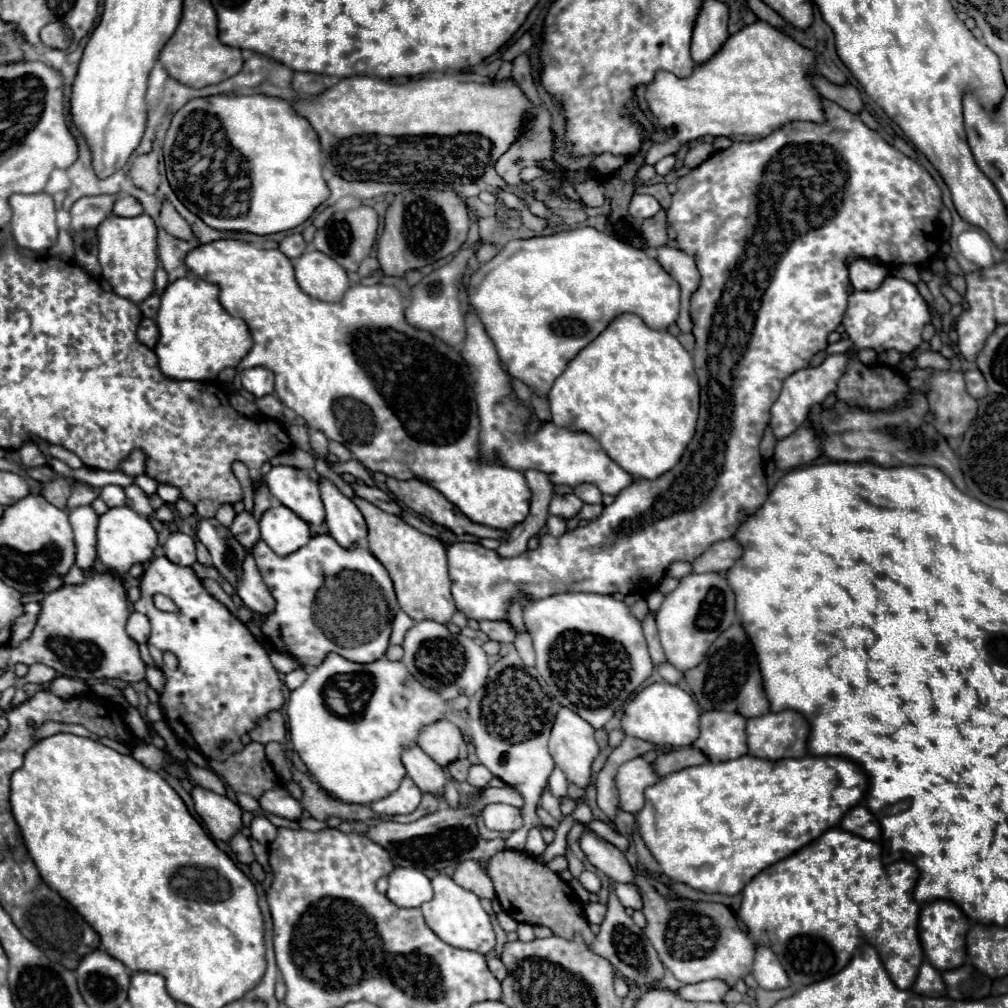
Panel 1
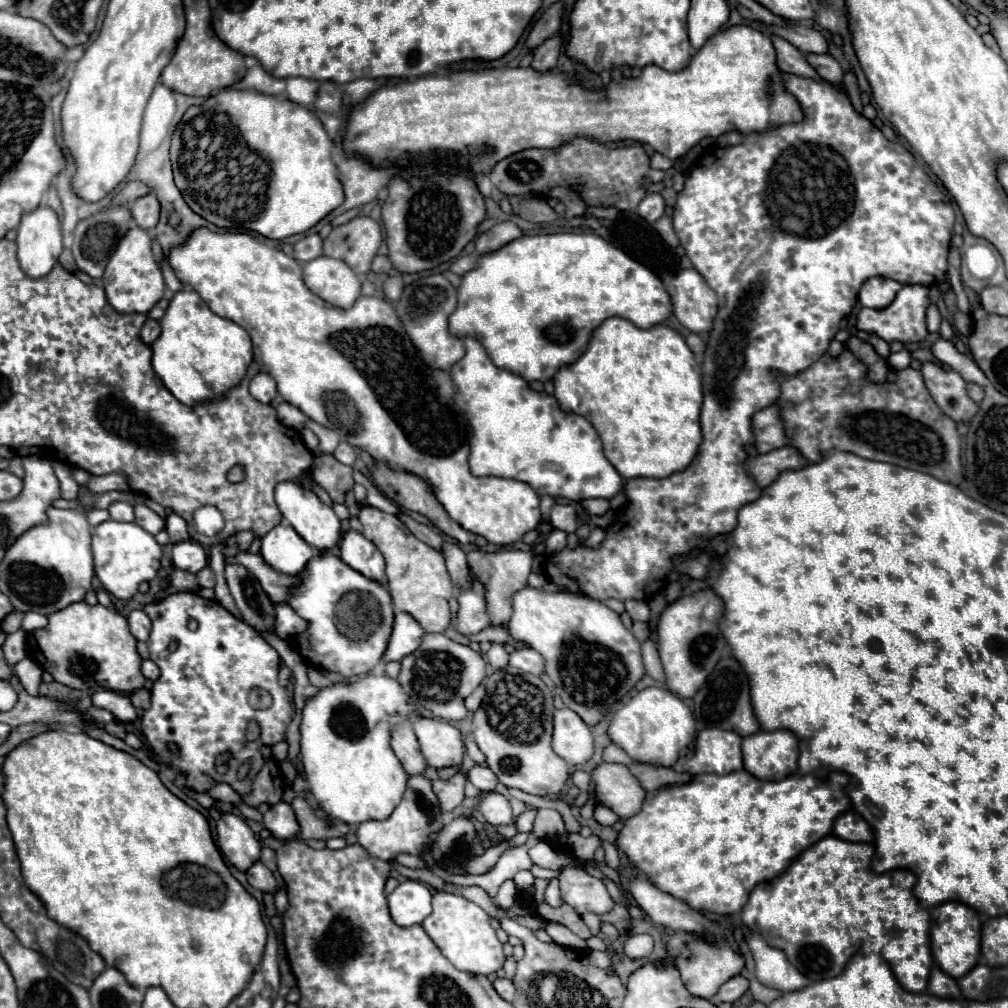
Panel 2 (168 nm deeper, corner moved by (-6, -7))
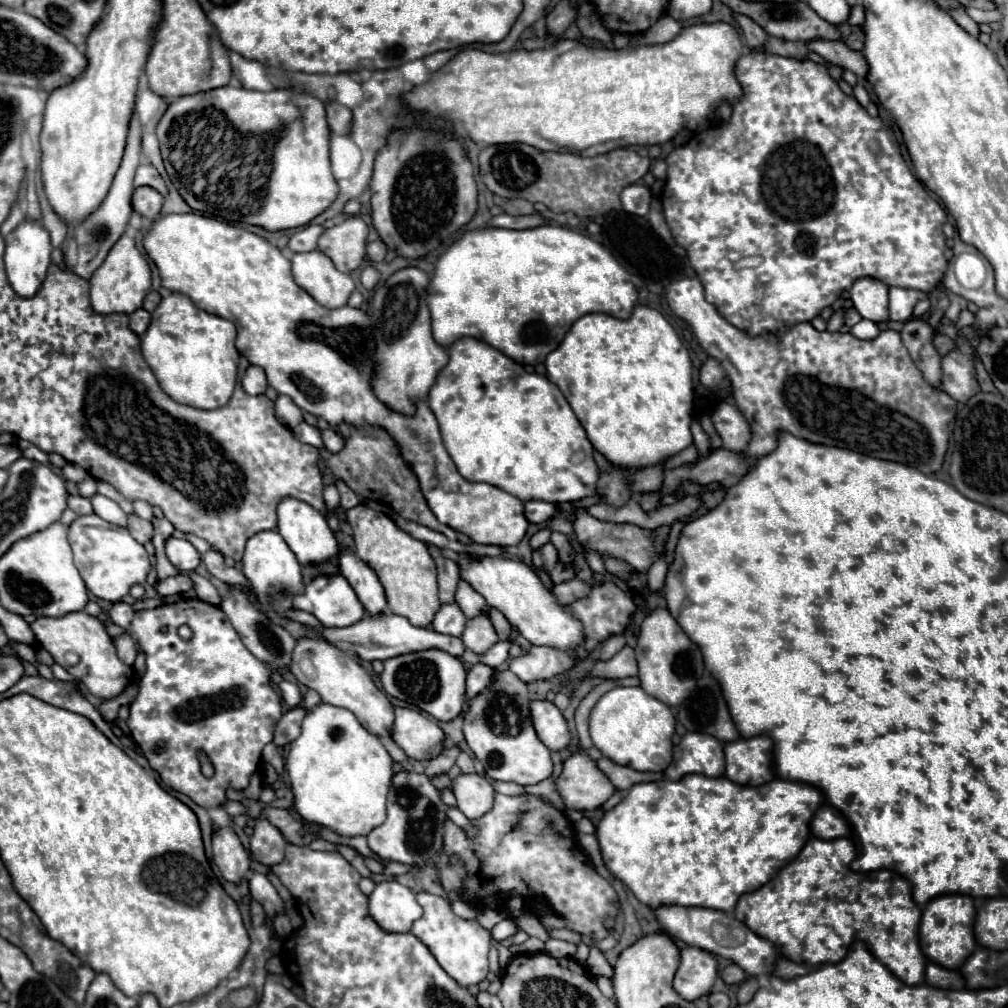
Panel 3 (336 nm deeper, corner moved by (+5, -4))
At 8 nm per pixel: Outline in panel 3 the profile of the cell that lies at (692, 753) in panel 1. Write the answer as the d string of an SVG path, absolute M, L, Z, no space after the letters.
M601 757L597 761L597 767L607 775L607 779L621 791L627 791L631 789L633 785L637 783L643 783L643 781L661 781L663 779L663 773L639 773L635 769L627 769L623 765L615 765L615 761L607 759L607 757Z

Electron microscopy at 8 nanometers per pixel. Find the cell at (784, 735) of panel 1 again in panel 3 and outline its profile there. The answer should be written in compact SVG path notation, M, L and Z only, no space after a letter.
M751 737L727 743L725 751L725 777L737 785L759 787L773 779L771 753L773 743L769 737Z

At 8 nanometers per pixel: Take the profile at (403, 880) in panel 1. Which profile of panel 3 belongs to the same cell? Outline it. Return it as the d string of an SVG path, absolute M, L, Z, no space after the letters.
M391 879L379 883L369 895L369 915L387 933L407 933L423 909L411 889Z

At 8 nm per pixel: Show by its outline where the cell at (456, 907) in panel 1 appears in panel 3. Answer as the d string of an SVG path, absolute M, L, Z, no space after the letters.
M423 891L417 895L417 903L423 907L423 915L413 923L411 933L427 945L427 949L433 953L433 957L445 969L445 973L453 977L461 987L481 983L489 973L487 953L491 945L491 935L477 921L465 921L457 917L451 909L451 903L445 897L437 897Z

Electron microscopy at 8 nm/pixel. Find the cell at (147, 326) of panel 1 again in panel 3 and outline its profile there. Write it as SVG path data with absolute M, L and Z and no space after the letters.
M137 309L135 313L129 315L129 327L137 335L143 335L147 331L149 321L151 321L151 313L147 313L145 309Z

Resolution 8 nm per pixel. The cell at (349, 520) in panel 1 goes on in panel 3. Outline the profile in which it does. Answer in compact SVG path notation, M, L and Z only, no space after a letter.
M341 553L339 567L341 567L341 575L349 581L349 585L357 593L357 599L361 601L365 615L371 617L371 615L389 613L383 585L379 583L375 571L369 565L359 561L355 553Z

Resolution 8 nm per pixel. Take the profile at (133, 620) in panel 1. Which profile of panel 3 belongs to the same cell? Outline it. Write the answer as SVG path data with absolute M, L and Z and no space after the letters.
M123 601L113 603L113 607L109 609L109 617L111 617L111 621L113 621L115 625L123 627L123 629L127 629L127 627L131 625L133 615L135 615L135 611L131 609L131 605L127 605L127 603L123 603Z

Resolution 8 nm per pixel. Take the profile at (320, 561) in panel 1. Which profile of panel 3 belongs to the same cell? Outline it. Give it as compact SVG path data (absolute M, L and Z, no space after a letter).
M341 575L315 577L293 605L313 613L325 627L349 627L363 619L363 605L355 601L355 591Z

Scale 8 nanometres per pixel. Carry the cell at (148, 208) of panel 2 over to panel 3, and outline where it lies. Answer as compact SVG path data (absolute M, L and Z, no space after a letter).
M137 187L133 193L133 209L147 219L157 219L163 201L165 197L153 187Z

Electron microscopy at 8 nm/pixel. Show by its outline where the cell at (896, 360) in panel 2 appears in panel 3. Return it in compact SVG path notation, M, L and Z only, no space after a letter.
M861 319L859 323L855 323L851 327L851 333L857 337L857 339L875 339L879 335L879 327L875 321L869 321L869 319Z

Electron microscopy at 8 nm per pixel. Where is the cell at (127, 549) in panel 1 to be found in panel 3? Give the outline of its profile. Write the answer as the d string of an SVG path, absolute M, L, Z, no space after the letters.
M81 515L77 517L67 531L71 543L75 565L87 585L87 589L105 601L121 601L135 583L145 583L145 577L151 569L149 555L141 543L137 543L127 529L103 521L99 515Z

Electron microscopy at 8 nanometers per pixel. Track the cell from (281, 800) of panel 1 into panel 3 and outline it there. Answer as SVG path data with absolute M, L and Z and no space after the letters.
M257 821L255 825L255 833L251 837L251 855L255 861L259 861L261 865L277 865L283 861L285 857L285 837L279 833L279 829L271 829L271 825L267 825L267 821Z

